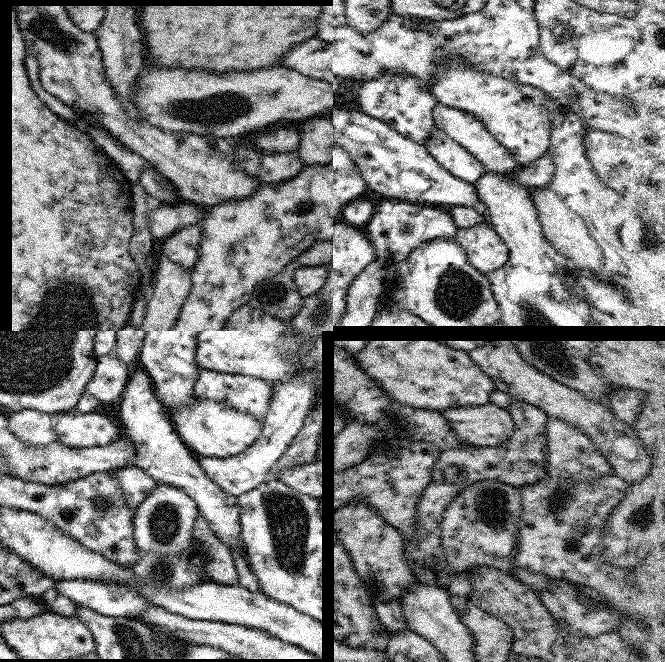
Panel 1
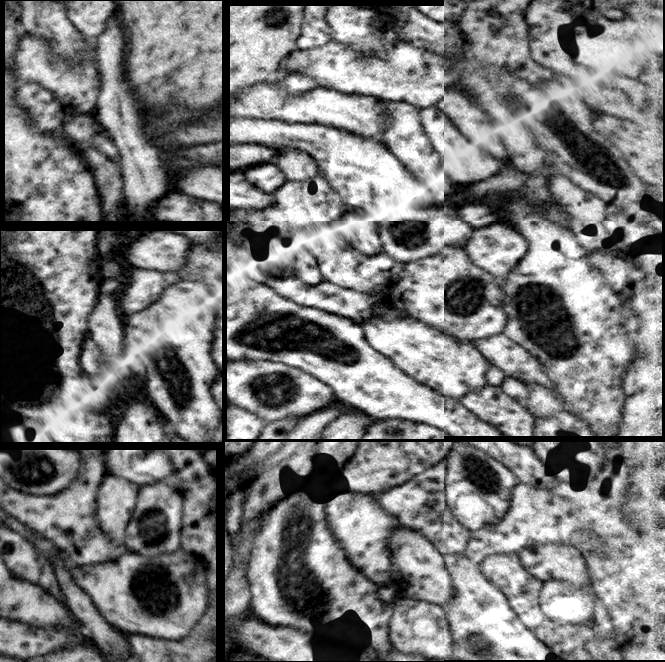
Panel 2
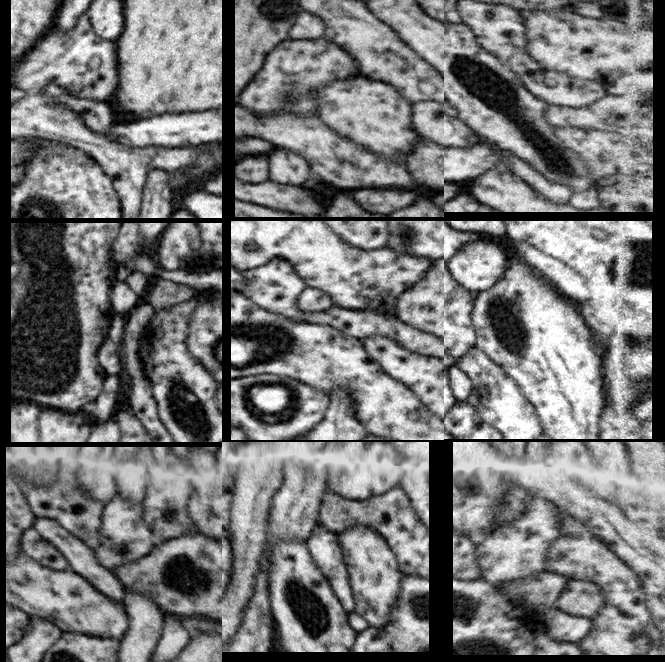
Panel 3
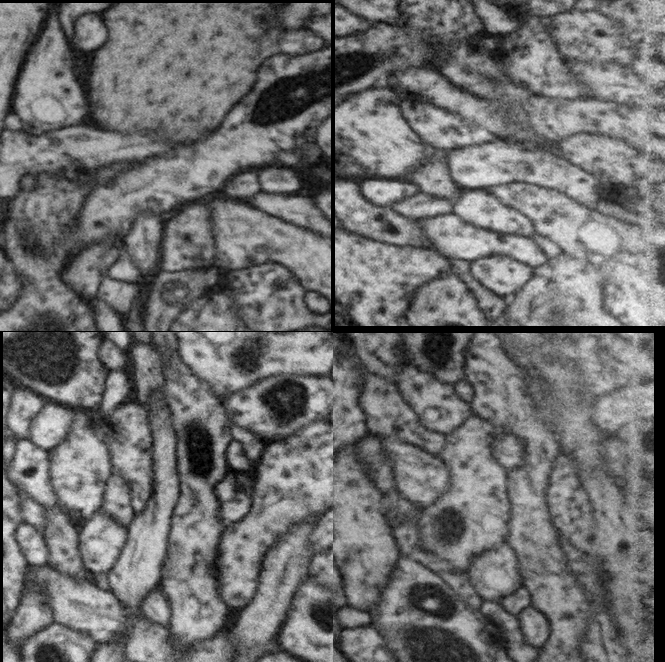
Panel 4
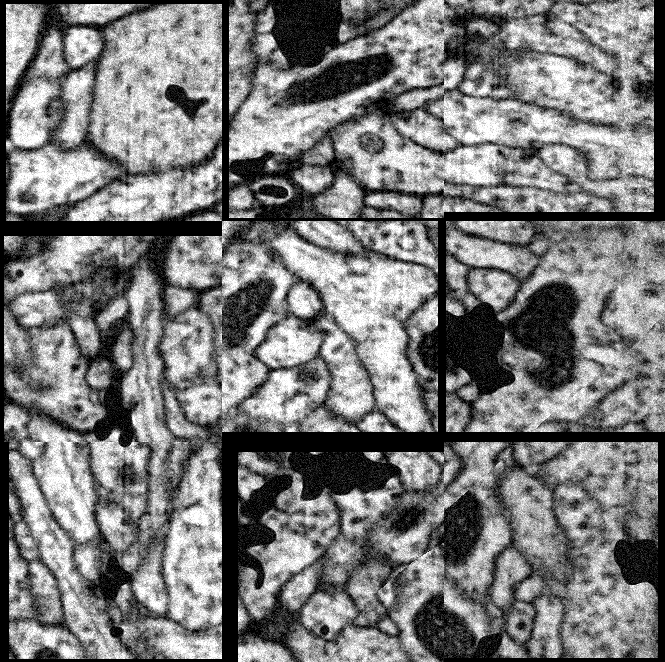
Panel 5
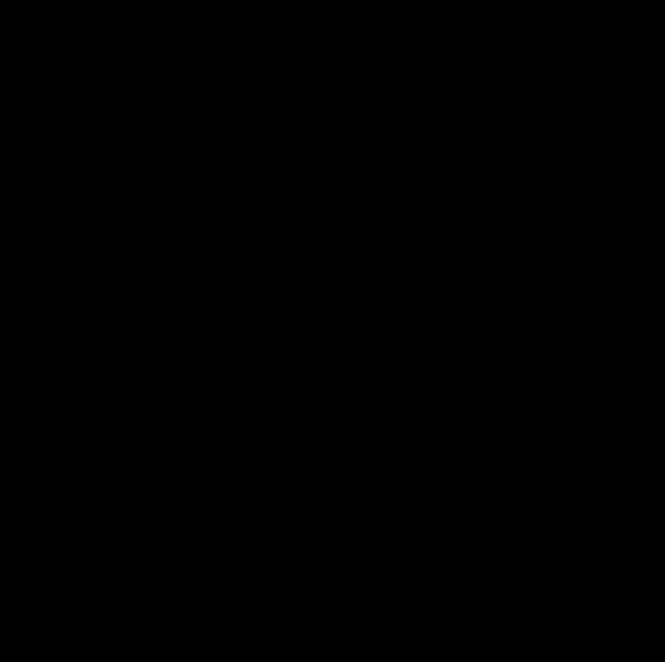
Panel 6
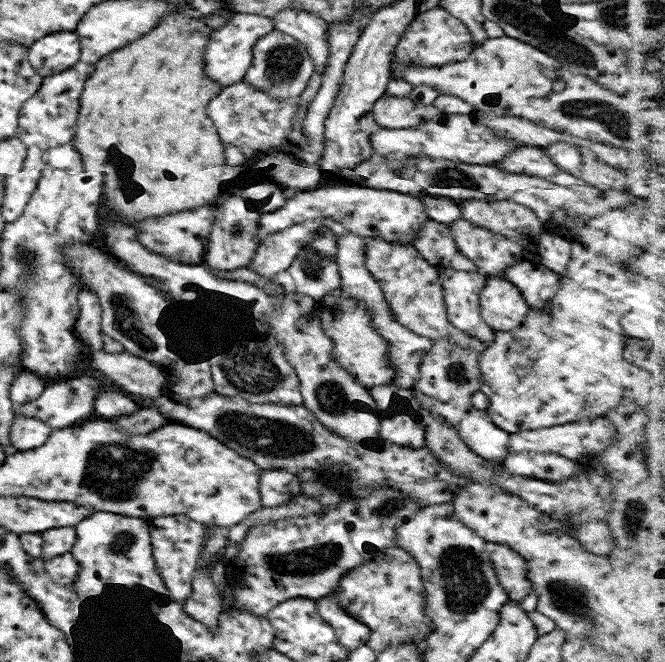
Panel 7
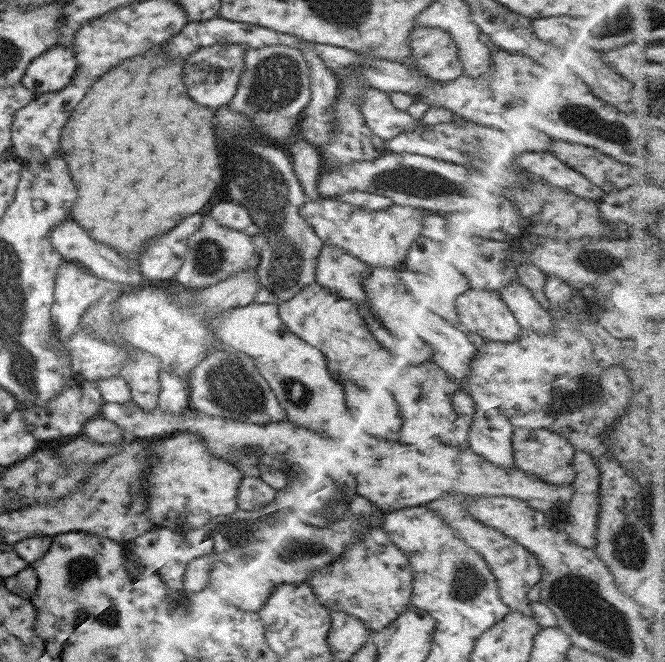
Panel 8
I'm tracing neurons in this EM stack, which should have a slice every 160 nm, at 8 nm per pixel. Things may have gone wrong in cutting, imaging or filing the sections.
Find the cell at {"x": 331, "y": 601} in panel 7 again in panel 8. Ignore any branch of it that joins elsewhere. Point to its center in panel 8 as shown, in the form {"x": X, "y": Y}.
{"x": 348, "y": 635}

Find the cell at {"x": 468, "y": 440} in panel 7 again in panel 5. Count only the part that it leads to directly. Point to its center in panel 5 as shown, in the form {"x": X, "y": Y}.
{"x": 454, "y": 415}

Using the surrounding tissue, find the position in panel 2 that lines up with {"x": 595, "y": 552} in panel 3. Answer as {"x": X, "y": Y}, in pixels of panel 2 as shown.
{"x": 574, "y": 561}

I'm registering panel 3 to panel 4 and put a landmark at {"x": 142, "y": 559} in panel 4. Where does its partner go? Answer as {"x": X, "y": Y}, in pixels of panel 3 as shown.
{"x": 158, "y": 565}

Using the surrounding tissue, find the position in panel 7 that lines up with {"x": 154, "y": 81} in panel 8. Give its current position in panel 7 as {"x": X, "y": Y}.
{"x": 158, "y": 70}

